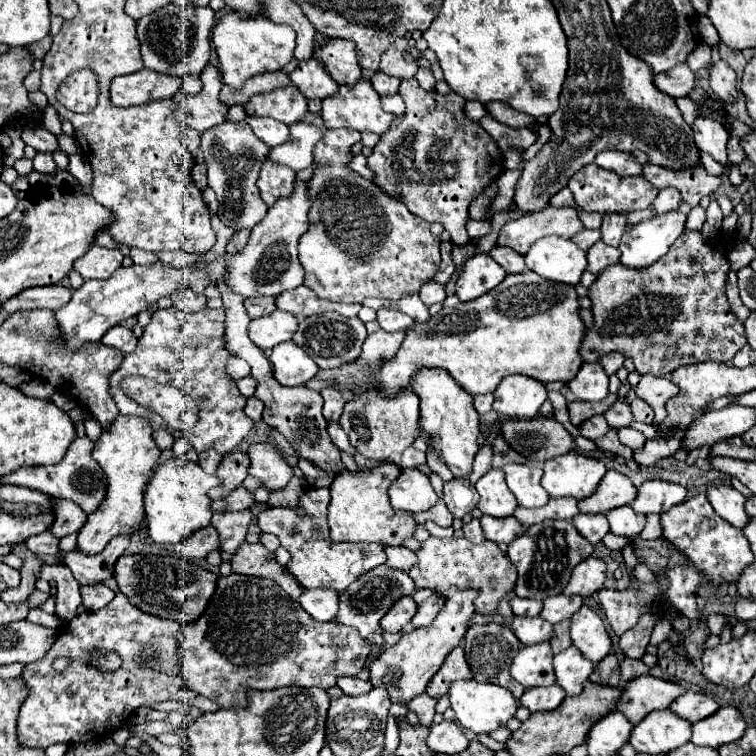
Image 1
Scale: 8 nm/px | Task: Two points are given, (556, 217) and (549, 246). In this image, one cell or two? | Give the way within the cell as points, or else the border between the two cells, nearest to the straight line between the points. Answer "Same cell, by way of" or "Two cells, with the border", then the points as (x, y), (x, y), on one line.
Two cells, with the border (524, 256), (529, 252), (529, 249), (534, 245), (534, 243), (539, 241), (540, 238), (546, 236), (559, 236), (564, 237), (565, 239), (572, 239)

